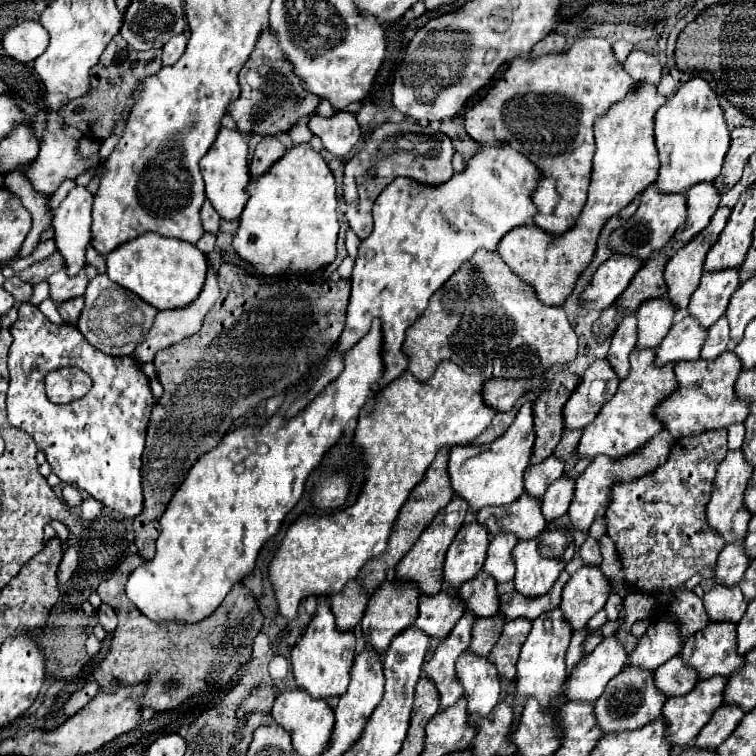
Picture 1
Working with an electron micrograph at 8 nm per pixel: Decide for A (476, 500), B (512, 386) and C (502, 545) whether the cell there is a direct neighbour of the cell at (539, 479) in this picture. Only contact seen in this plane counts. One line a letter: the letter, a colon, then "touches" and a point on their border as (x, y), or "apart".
A: touches (523, 478)
B: apart
C: apart

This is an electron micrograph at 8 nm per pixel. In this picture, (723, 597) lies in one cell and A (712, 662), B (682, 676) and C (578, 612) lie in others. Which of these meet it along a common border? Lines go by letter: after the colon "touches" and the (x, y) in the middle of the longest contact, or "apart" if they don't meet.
A: touches (723, 621)
B: apart
C: apart

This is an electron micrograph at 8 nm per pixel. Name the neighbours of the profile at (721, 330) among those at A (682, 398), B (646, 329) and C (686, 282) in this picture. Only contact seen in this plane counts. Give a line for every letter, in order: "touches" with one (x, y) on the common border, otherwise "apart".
A: touches (717, 357)
B: apart
C: apart

